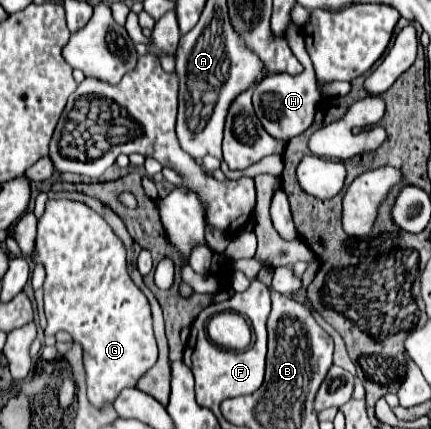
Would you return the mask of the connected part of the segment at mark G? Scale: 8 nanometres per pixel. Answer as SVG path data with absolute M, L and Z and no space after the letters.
M48 200L44 216L38 220L36 254L32 254L32 258L34 262L42 262L46 266L44 310L48 326L44 332L46 336L54 336L58 330L64 330L74 338L74 342L82 344L88 400L92 402L92 406L98 406L98 410L104 410L106 404L114 404L120 390L136 388L136 382L154 366L158 358L148 298L130 280L126 248L124 244L120 244L120 238L104 222L104 218L82 202Z

